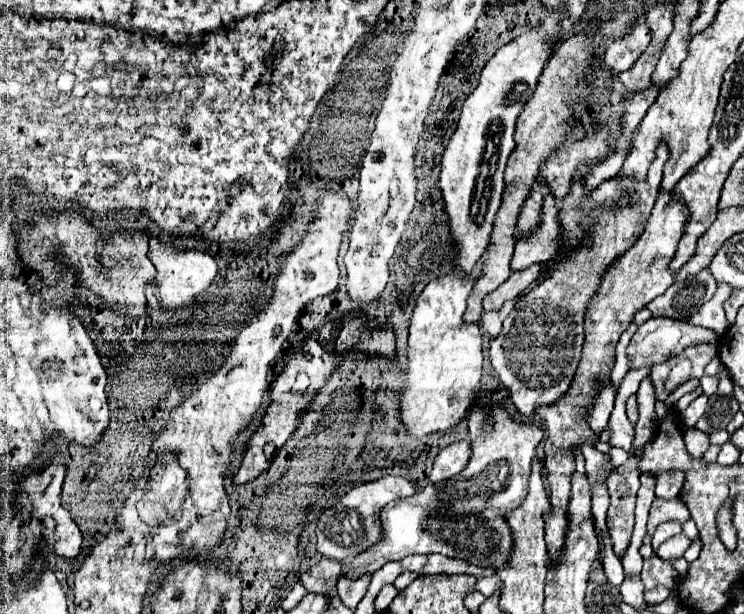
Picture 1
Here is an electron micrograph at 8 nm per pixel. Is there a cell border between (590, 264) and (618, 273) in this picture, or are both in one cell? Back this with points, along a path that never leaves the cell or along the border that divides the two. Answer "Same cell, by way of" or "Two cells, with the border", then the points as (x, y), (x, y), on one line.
Two cells, with the border (588, 305), (596, 291), (600, 288), (608, 269), (618, 260), (620, 255), (627, 253), (632, 248), (637, 239)

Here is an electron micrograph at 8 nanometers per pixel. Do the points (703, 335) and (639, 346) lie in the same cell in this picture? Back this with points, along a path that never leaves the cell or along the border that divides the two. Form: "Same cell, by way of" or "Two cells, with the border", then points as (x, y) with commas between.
Same cell, by way of (677, 325)

